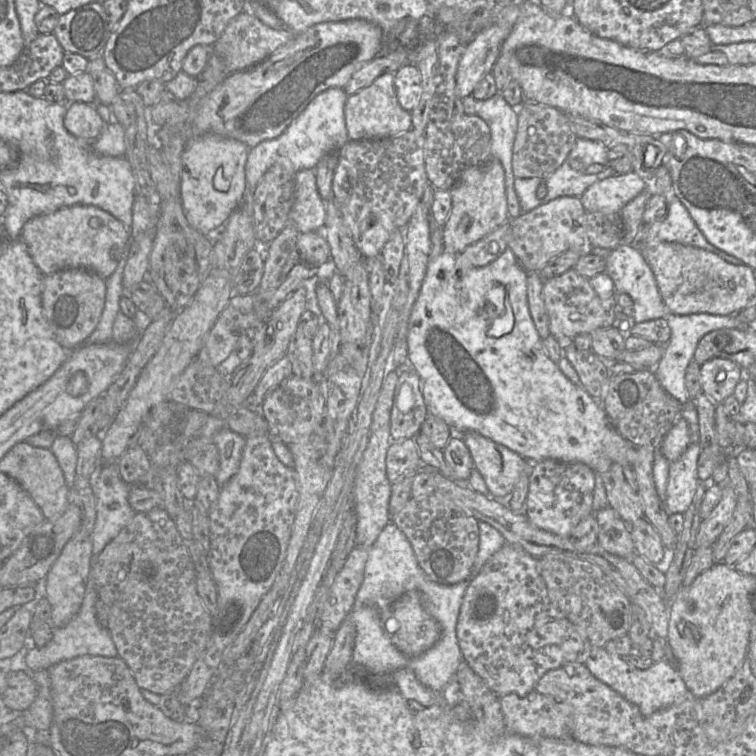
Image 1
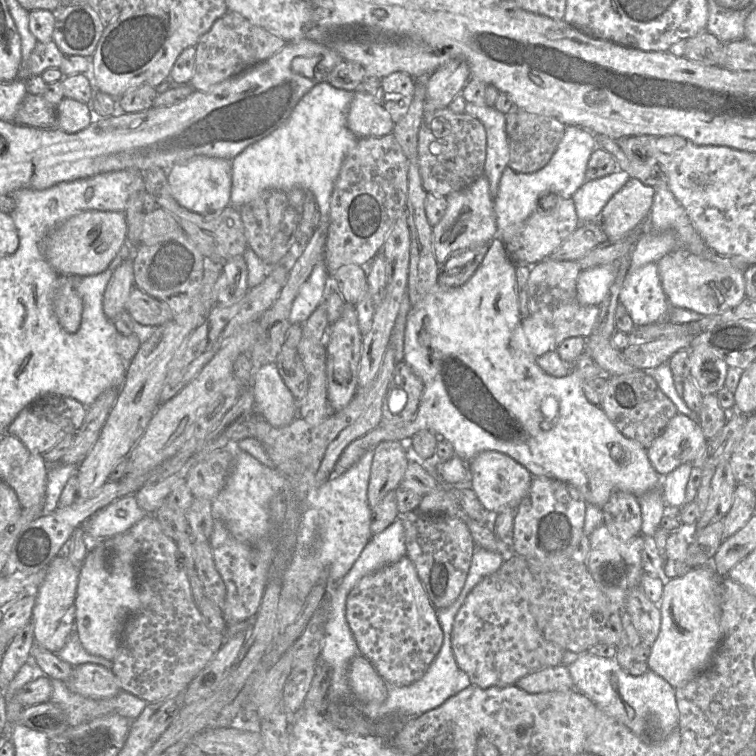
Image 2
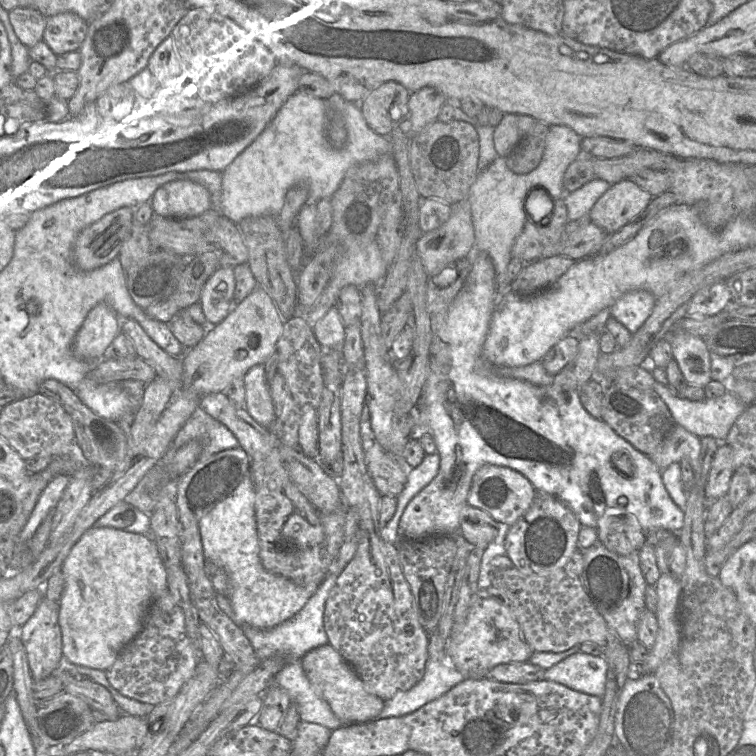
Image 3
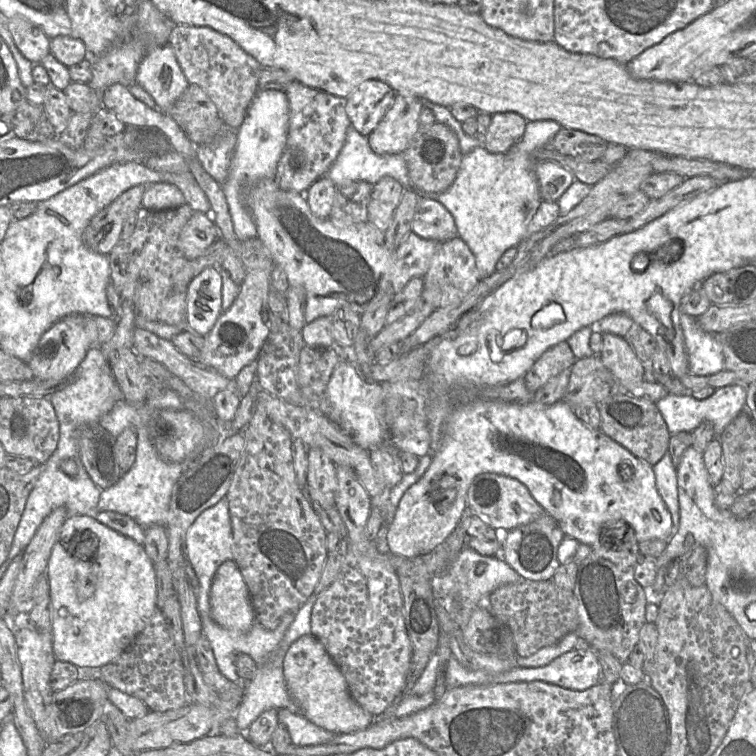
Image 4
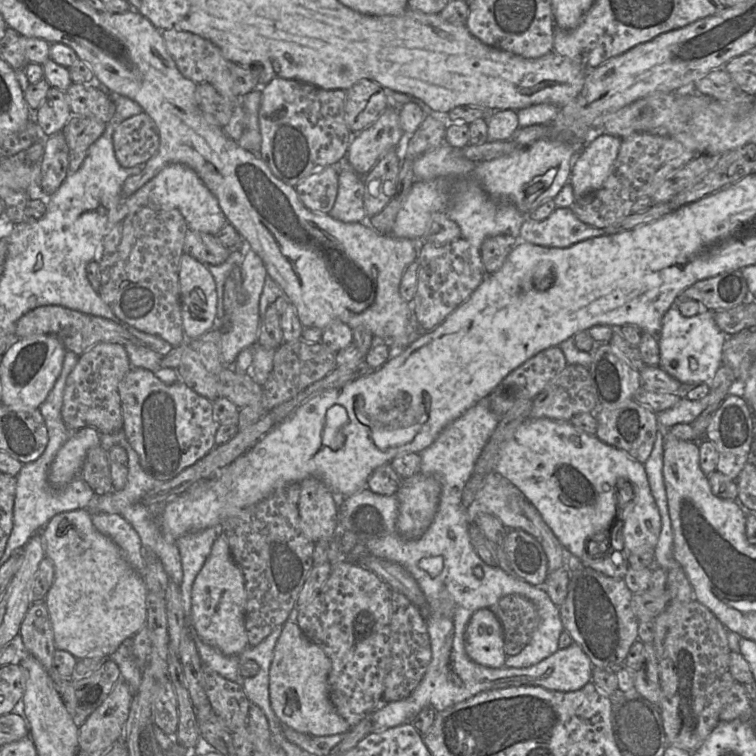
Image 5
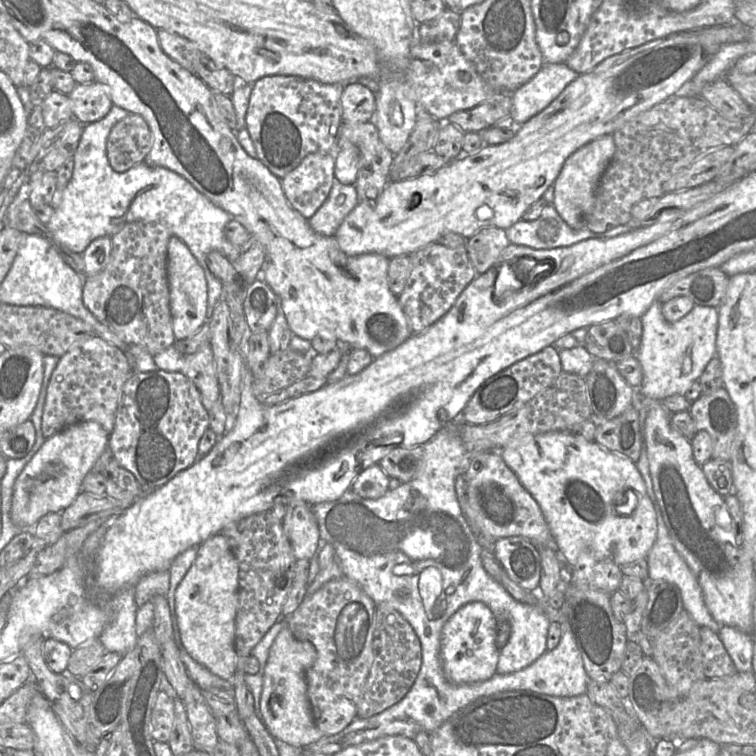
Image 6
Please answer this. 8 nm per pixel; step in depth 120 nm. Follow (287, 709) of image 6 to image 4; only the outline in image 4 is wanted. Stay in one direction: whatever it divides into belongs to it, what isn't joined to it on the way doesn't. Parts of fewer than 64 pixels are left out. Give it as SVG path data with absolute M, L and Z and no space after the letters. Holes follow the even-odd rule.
M312 634L300 637L290 646L283 661L283 674L299 713L318 727L335 734L349 734L375 722L375 717L352 698L345 677Z

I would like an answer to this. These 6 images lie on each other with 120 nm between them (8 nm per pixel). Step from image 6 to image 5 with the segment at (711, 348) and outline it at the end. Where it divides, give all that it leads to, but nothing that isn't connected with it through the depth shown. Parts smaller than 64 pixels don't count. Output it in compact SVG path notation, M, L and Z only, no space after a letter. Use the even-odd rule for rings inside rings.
M675 301L662 319L657 336L660 361L658 367L686 386L709 383L722 365L723 345L727 335L715 323L713 312L703 310L691 317L683 316Z

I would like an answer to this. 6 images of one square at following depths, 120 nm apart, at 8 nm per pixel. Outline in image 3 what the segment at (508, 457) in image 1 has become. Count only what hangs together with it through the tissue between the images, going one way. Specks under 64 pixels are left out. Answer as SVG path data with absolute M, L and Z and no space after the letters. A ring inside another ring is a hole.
M486 464L473 476L468 504L485 511L496 522L510 527L528 511L535 495L536 489L520 472L505 466Z

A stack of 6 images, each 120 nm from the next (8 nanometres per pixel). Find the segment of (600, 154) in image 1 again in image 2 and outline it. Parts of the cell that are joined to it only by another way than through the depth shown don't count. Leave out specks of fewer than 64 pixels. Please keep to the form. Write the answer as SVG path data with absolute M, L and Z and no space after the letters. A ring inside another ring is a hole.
M566 126L564 135L551 157L550 161L542 169L534 173L518 173L507 166L501 175L499 187L493 196L493 208L497 225L497 236L506 228L519 224L529 218L540 206L540 199L545 194L555 197L572 198L573 194L586 182L585 173L592 152L598 147L598 138L592 132L577 126Z

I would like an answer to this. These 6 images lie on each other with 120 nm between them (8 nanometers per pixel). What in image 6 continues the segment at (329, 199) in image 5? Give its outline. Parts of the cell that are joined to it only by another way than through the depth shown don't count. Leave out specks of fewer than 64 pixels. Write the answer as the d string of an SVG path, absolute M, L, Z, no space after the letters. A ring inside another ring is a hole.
M316 152L281 179L290 205L306 219L311 218L329 197L335 179L334 153Z

